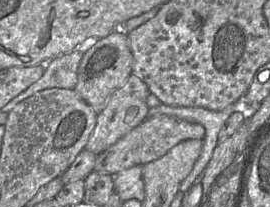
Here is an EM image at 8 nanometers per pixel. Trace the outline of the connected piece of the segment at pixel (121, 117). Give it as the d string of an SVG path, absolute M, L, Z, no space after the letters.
M131 74L126 84L111 95L105 108L97 114L95 128L88 139L85 149L99 155L141 124L147 118L150 110L147 103L149 95L148 86L139 77Z

